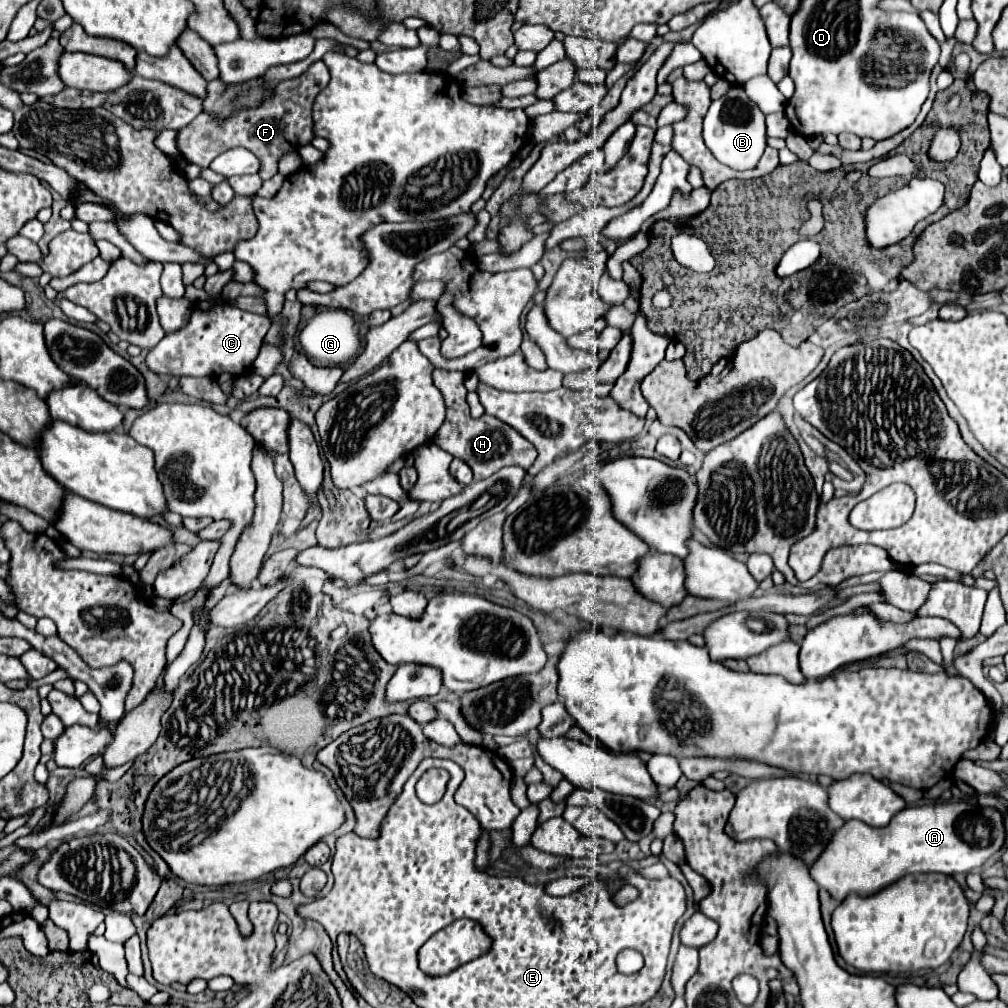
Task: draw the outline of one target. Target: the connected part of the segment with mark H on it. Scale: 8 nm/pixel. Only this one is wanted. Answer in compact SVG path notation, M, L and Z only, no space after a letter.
M435 369L433 383L443 393L445 407L447 407L447 417L435 435L435 443L447 453L451 453L453 457L463 459L473 469L475 481L487 479L489 475L497 473L507 465L517 465L523 469L529 469L533 465L533 461L537 459L537 449L525 437L521 437L513 427L489 415L483 415L481 419L471 419L469 405L467 405L467 389L463 385L465 375L461 371Z

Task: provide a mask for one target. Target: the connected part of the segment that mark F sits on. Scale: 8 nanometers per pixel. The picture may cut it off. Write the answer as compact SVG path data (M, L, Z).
M315 61L303 75L289 79L289 81L281 81L277 85L277 95L269 99L269 103L265 101L257 109L235 113L223 123L213 121L207 113L201 113L197 119L193 119L193 123L189 123L189 127L177 131L177 149L189 163L207 167L209 159L221 155L223 151L233 149L233 147L245 147L253 151L257 159L261 159L259 177L271 179L277 173L279 159L285 153L297 151L301 145L311 143L313 139L311 107L313 107L315 97L327 87L327 83L329 83L327 65L323 61Z

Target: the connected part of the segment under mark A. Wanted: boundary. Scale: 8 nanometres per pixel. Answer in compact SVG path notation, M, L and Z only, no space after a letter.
M957 801L957 803L927 803L927 805L909 805L899 811L887 827L875 829L859 821L847 821L839 831L835 831L829 847L811 867L811 877L815 883L829 891L837 901L843 901L849 893L873 895L879 889L897 883L907 873L971 873L973 869L983 867L1005 843L1005 817L995 807L979 807L975 801Z

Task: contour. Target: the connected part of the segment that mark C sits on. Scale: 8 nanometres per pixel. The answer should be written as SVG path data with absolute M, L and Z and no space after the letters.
M221 299L197 301L189 323L173 335L165 335L157 347L147 355L147 367L159 375L191 375L191 377L217 377L219 373L231 373L233 377L245 375L261 347L265 333L269 331L271 321L267 317L243 311Z

